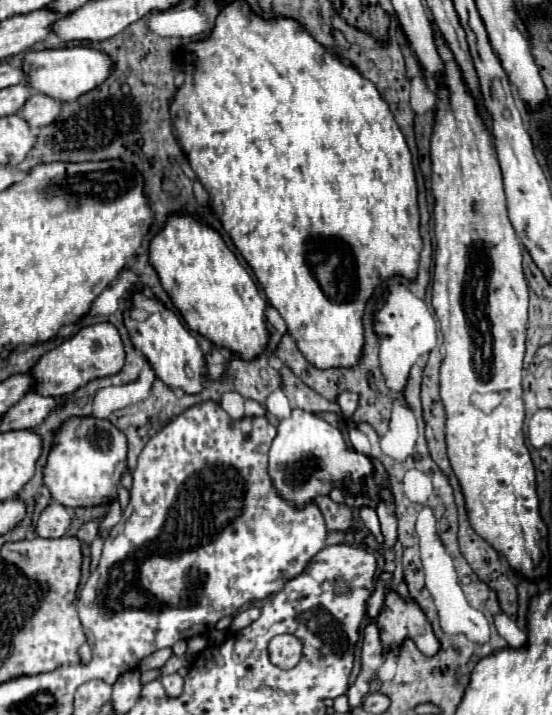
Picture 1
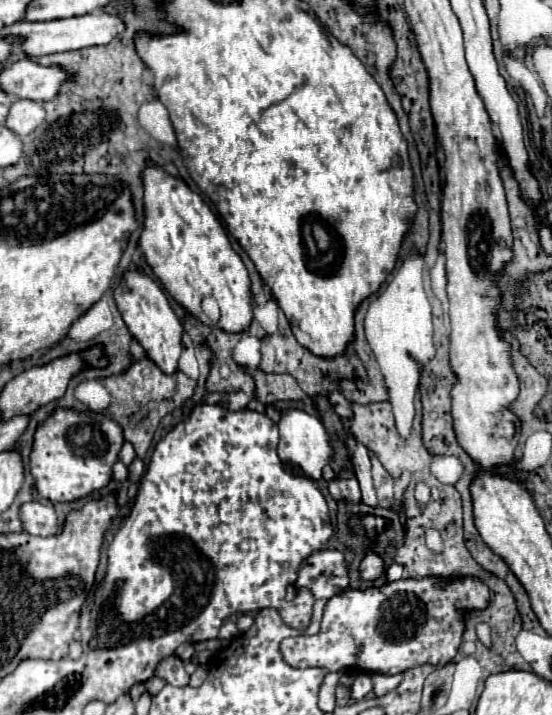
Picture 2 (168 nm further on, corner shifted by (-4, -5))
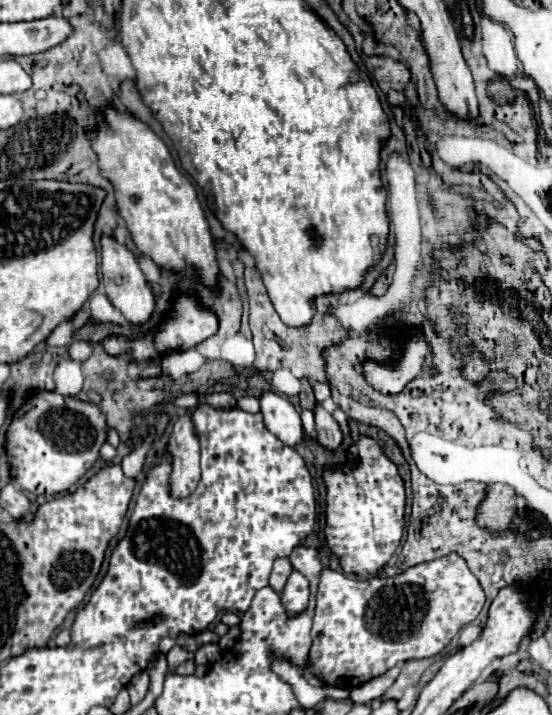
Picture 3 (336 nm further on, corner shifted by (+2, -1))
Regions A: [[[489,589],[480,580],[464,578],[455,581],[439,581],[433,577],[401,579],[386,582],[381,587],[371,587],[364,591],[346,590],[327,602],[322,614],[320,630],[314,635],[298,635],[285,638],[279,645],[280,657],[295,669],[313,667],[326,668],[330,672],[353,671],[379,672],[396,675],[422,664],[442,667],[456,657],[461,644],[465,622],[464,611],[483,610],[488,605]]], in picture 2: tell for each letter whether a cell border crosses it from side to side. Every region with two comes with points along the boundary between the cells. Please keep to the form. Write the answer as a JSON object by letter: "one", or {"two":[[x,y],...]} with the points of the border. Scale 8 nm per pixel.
{"A":"one"}

